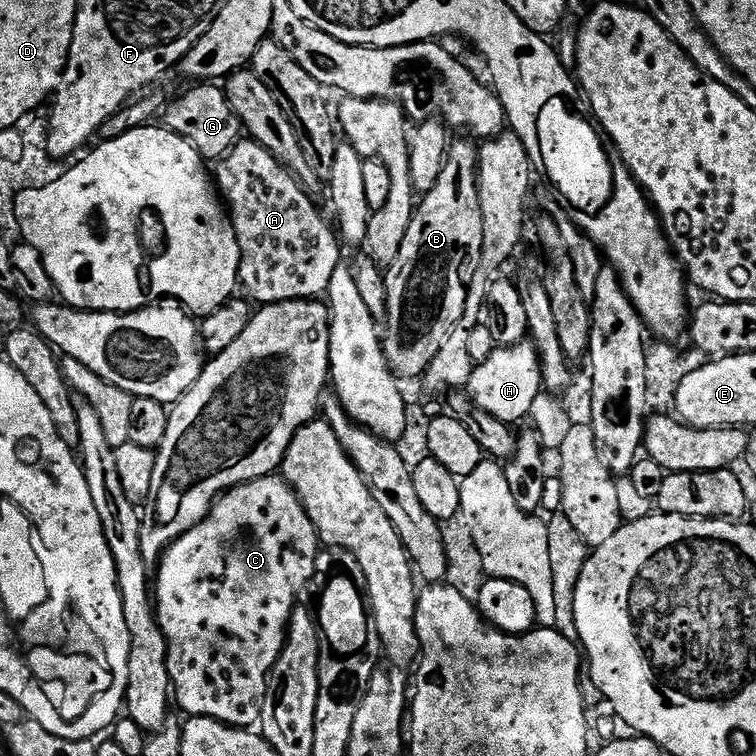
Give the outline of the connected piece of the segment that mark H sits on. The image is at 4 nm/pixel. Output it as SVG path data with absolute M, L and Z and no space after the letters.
M521 342L492 351L486 362L475 365L470 374L466 391L477 408L494 414L502 422L516 426L519 420L527 421L531 414L534 398L542 393L540 358L531 342Z

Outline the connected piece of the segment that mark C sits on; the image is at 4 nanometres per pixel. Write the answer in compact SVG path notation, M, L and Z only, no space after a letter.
M273 474L251 480L224 493L208 511L208 516L198 522L189 532L178 537L172 545L164 551L160 563L154 572L154 607L156 620L164 631L168 643L168 677L172 680L174 700L180 703L180 708L189 717L205 716L228 724L231 728L247 728L259 725L260 715L264 709L264 699L268 689L268 675L272 672L274 662L284 649L288 637L288 623L292 621L292 611L298 606L296 592L300 592L316 573L316 560L322 551L322 541L316 532L314 522L306 514L302 502L296 496L295 490L284 480L283 475Z

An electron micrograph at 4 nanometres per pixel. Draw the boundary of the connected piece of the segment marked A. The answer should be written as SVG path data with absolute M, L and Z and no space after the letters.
M251 138L241 139L240 143L235 144L229 152L215 165L214 183L218 189L219 195L222 197L223 203L226 205L226 211L232 218L232 225L236 231L238 238L238 246L240 247L240 279L239 283L249 292L247 295L251 297L257 305L277 304L278 302L286 302L287 300L314 300L323 297L330 286L330 278L334 278L334 270L342 263L342 245L338 239L338 232L335 227L316 209L316 204L311 195L305 191L305 188L280 164L278 158L270 150L264 149L258 141Z

